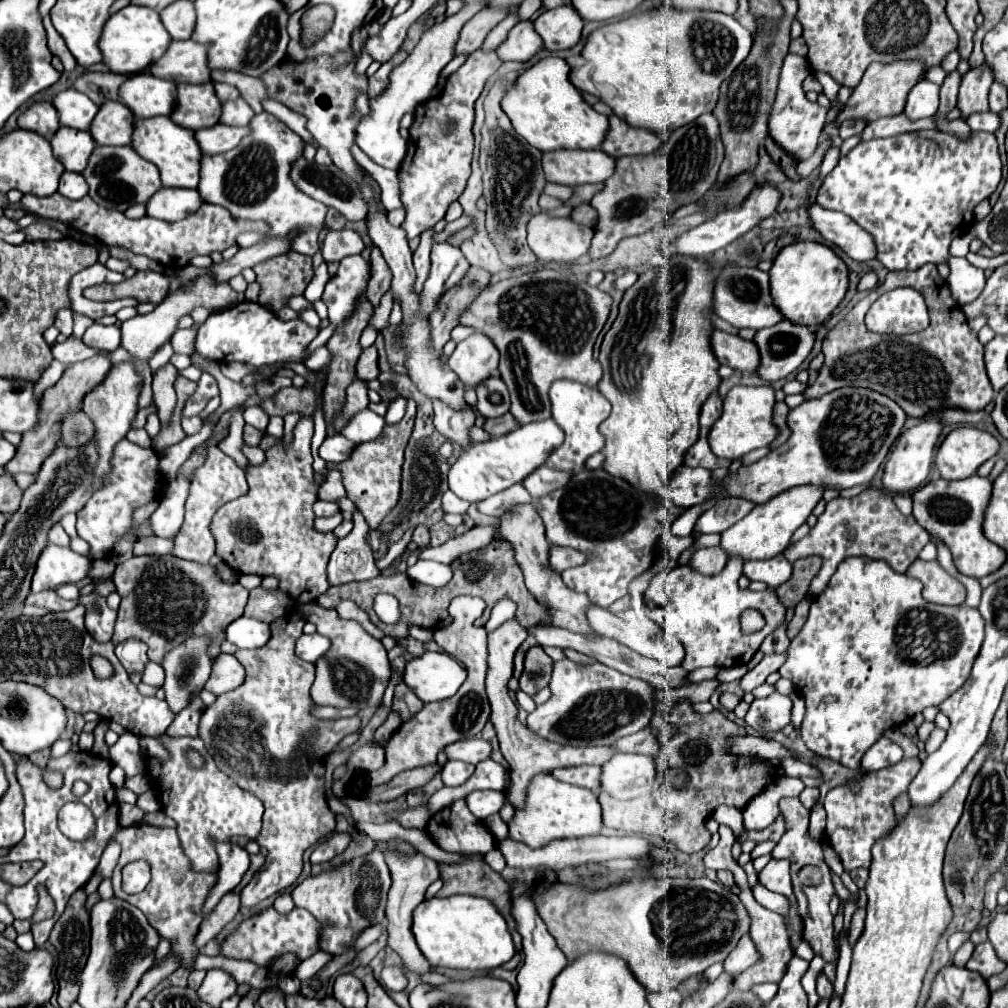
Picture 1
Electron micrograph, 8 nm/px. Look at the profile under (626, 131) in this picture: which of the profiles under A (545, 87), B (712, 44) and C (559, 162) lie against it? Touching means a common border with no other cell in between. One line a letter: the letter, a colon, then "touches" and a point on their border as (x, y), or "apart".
A: touches (607, 132)
B: touches (638, 126)
C: touches (607, 154)

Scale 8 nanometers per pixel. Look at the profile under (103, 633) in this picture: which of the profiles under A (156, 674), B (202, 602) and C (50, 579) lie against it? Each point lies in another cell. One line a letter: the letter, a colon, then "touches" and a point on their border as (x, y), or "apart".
A: apart
B: touches (114, 625)
C: touches (65, 583)

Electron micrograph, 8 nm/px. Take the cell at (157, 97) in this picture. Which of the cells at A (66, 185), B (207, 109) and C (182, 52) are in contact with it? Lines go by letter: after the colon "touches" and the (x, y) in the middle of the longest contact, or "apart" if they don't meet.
A: apart
B: touches (175, 100)
C: touches (162, 77)

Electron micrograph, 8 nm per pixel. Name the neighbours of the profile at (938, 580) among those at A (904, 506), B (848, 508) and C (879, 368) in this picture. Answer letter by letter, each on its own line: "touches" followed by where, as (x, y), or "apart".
A: apart
B: touches (911, 563)
C: apart

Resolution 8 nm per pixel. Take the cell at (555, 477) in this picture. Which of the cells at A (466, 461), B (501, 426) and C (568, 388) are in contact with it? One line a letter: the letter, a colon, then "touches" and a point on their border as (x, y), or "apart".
A: touches (531, 472)
B: apart
C: touches (556, 469)

